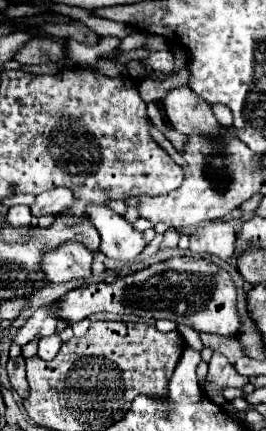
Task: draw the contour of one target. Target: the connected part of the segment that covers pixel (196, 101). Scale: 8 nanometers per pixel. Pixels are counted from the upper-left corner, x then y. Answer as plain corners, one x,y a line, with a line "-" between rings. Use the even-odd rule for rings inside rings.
189,86
173,88
163,98
163,110
167,116
167,122
181,134
205,134
215,136
219,134
219,122
215,120
211,106
193,94

